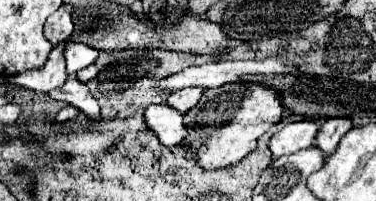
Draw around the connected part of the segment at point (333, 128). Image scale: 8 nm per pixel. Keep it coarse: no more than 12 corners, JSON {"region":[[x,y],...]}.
{"region":[[346,117],[322,121],[316,147],[328,157],[344,133],[352,129]]}

